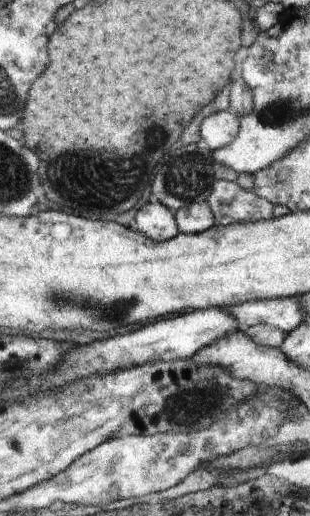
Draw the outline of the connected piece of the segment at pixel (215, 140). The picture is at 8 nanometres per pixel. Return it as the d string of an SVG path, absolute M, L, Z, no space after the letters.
M230 109L212 113L200 122L199 136L212 153L232 144L238 134L238 117Z

